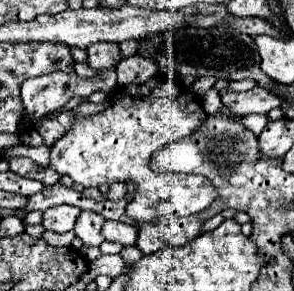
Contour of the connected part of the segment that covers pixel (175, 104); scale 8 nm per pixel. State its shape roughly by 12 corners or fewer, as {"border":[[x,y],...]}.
{"border":[[127,84],[75,116],[51,166],[85,188],[133,180],[125,214],[151,222],[209,208],[193,174],[151,154],[195,132],[197,96]]}

